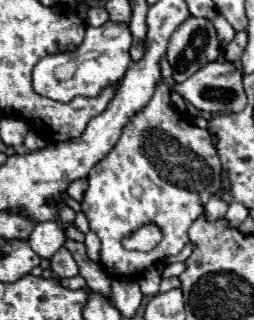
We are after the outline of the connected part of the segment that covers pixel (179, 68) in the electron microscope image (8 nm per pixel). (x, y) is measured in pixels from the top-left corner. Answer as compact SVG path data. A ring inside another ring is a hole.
M189 17L171 37L167 61L173 67L177 83L189 79L195 71L219 57L219 39L209 19Z

